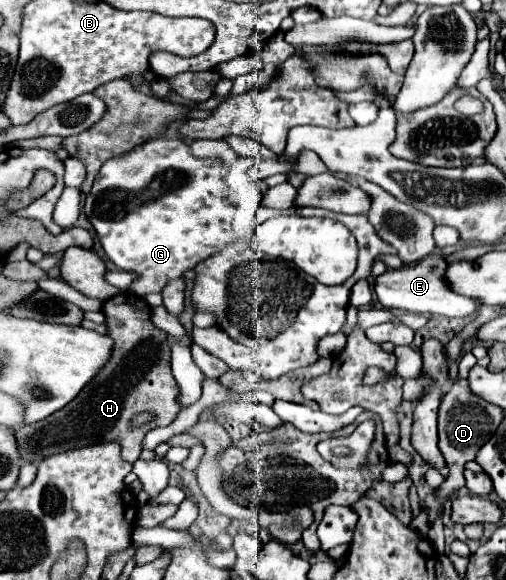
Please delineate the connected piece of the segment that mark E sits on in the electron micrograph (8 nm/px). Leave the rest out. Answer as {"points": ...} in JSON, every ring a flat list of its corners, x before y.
{"points":[[439,256,425,258,417,264,403,266,403,268,389,268,381,276,375,278,375,292,383,308,387,310,403,310,403,312,417,312,417,314,441,314,441,316,457,316,465,318,469,316,479,302,473,298,463,298,451,290,447,290,447,284,443,282,443,270,445,270,445,260]]}

